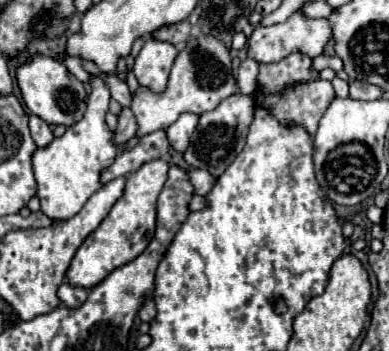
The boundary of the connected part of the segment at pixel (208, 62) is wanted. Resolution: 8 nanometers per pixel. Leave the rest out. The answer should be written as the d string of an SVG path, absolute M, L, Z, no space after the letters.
M203 34L199 38L187 40L185 48L177 54L167 88L163 92L153 92L147 86L139 86L137 92L131 98L131 110L137 118L137 136L151 134L159 128L165 128L163 124L171 126L181 114L203 114L207 110L213 110L225 100L227 96L237 92L235 78L231 74L231 56L229 48L215 36Z

